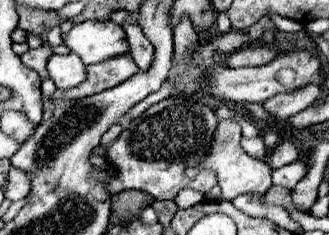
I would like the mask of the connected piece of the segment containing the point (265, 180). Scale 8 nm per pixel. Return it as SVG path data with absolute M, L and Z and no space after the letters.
M235 118L219 120L209 150L205 152L205 156L201 158L197 166L187 168L187 176L193 178L201 170L213 170L217 178L221 180L219 186L221 186L222 196L228 201L233 200L239 194L265 194L271 188L271 166L247 156L239 142L241 142L241 124Z

